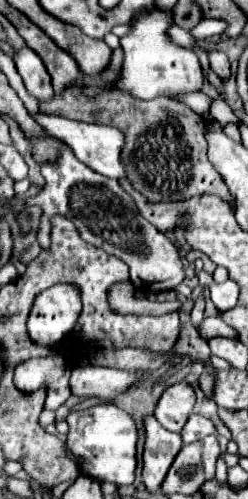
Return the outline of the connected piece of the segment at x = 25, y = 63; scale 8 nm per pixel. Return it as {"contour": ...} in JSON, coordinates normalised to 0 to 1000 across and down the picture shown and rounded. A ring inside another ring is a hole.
{"contour":[[[113,92],[73,100],[65,104],[65,136],[73,136],[73,148],[89,152],[97,160],[97,172],[105,180],[153,200],[153,204],[177,204],[177,200],[202,200],[218,192],[218,180],[210,180],[210,168],[202,168],[202,148],[185,144],[177,136],[177,124],[161,120],[161,112],[121,100]]]}

